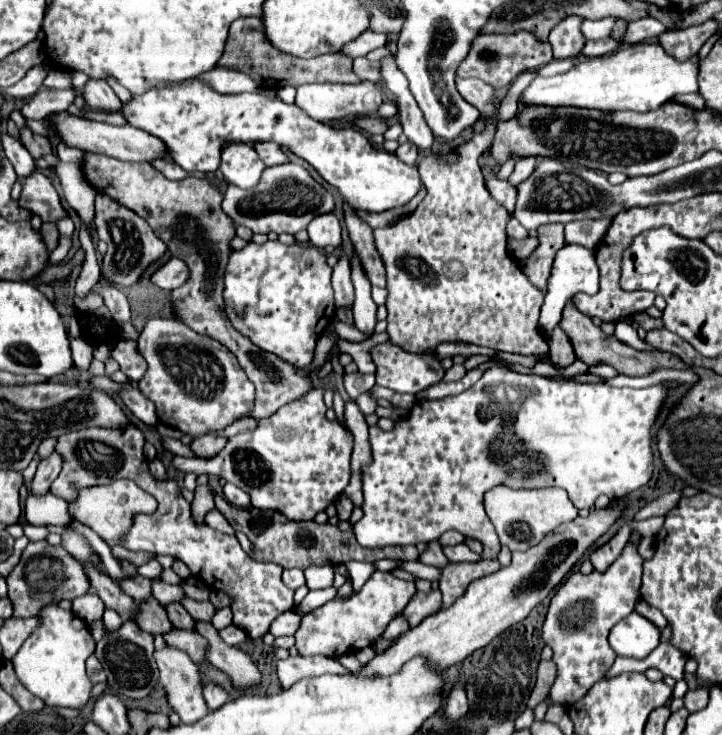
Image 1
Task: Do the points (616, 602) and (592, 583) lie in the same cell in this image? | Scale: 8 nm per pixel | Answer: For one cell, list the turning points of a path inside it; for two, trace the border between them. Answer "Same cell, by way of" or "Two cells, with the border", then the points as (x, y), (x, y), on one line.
Same cell, by way of (604, 593)

